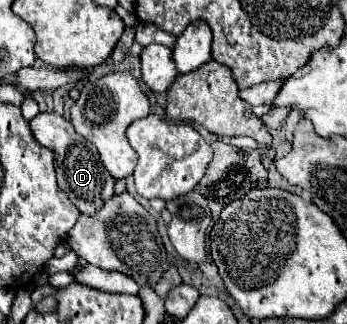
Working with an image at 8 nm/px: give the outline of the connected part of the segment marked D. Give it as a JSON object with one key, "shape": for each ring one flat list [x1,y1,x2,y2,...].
{"shape":[[41,112,31,120,31,130,33,136,37,138,39,144,43,144,45,148,53,150,55,154,55,170,57,170,57,184,59,188,69,196,69,200,87,214,95,214,103,202,113,194,113,176,107,172,107,168,101,164,99,154,95,152,93,144,87,144,87,140,83,140,83,136,79,136,73,128,73,124,55,114,55,112]]}

